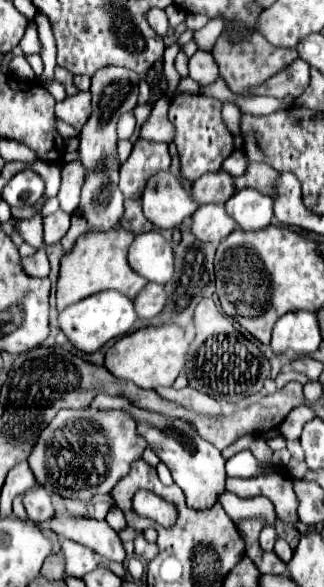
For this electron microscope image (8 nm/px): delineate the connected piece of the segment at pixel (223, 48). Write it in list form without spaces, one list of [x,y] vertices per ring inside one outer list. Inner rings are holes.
[[[224,29],[216,41],[214,55],[216,55],[216,63],[220,67],[220,77],[226,81],[226,85],[230,87],[232,93],[242,95],[242,97],[250,97],[252,87],[262,85],[272,75],[276,75],[280,69],[284,69],[288,63],[292,63],[292,59],[298,57],[296,49],[272,47],[258,31],[248,31],[248,37],[244,37],[240,43],[234,43],[228,37],[230,37],[228,29]]]

